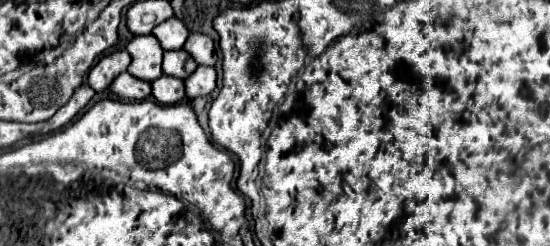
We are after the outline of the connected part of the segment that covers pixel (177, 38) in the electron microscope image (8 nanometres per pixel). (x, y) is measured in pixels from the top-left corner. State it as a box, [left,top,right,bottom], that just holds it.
[152,18,188,50]

